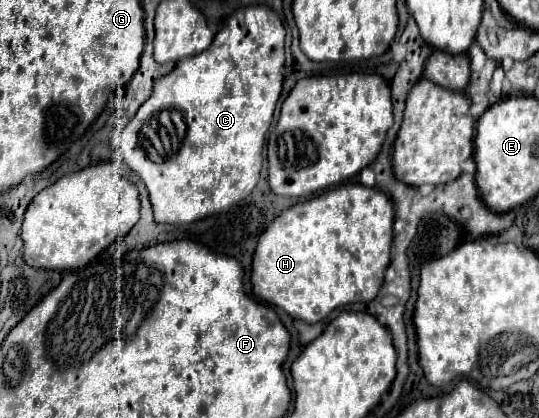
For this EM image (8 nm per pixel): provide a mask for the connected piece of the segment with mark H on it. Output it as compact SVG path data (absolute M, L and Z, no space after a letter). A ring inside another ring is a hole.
M359 182L339 184L283 210L259 236L251 270L253 292L307 324L325 320L343 304L373 300L389 266L393 220L395 208L387 194Z

